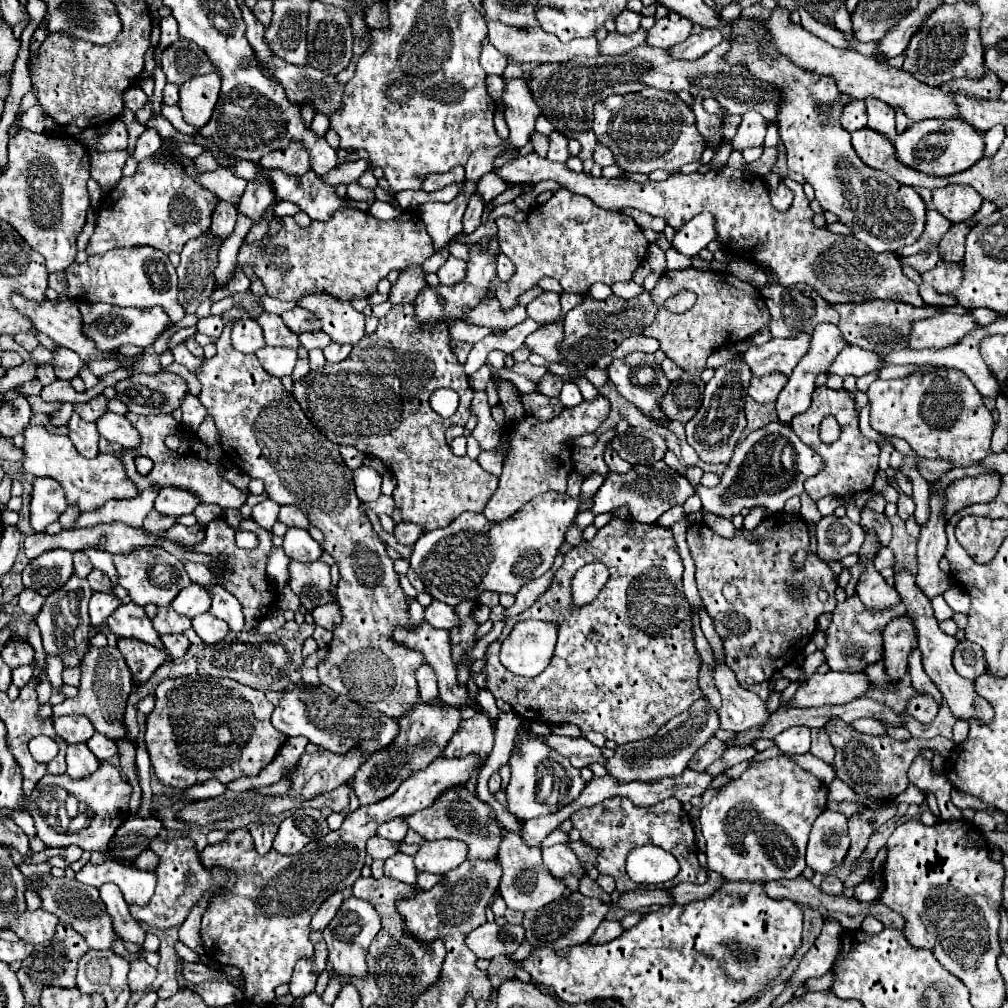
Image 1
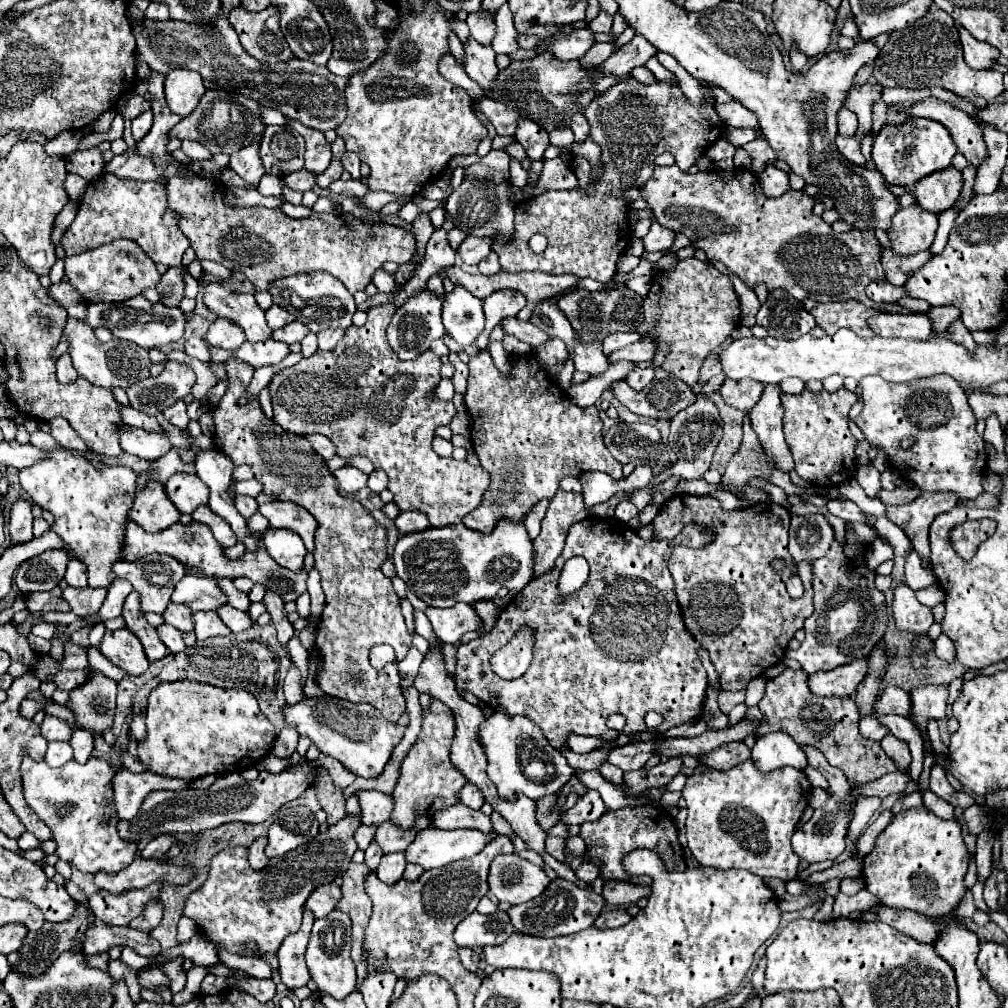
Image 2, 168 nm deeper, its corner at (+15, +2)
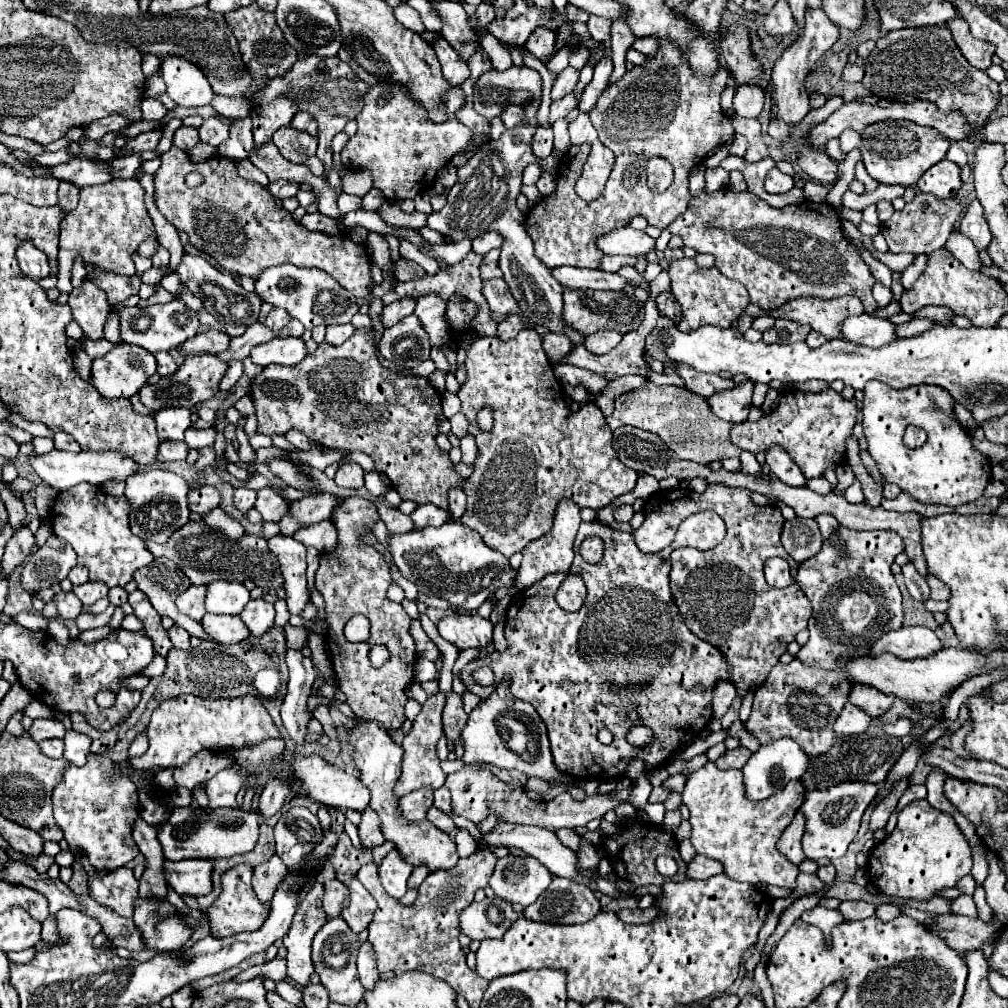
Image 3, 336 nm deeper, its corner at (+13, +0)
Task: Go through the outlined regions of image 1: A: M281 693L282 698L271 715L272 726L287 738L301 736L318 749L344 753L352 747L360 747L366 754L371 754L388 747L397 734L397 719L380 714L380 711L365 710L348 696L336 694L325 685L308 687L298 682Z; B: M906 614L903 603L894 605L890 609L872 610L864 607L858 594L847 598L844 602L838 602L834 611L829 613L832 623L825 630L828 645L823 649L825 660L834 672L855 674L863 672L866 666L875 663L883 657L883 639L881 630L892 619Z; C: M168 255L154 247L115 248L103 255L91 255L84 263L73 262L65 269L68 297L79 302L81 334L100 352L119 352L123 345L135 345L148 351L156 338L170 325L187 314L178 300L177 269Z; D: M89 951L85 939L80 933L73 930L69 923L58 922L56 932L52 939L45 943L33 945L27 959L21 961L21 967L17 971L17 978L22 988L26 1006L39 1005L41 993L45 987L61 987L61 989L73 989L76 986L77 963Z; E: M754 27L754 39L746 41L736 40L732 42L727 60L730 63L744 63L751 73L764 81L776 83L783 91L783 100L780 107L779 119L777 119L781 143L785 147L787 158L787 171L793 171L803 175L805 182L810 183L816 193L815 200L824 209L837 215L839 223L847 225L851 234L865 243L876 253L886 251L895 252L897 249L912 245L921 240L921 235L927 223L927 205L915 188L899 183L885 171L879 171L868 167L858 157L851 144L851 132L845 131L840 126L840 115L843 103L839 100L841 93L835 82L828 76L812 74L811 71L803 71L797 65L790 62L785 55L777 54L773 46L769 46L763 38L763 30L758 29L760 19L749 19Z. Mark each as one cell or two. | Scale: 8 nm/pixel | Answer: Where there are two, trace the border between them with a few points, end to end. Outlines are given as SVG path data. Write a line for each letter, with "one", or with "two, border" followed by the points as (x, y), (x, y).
A: one
B: one
C: two, border (79, 302), (108, 302), (110, 304), (140, 308), (160, 307), (171, 323)
D: one
E: one

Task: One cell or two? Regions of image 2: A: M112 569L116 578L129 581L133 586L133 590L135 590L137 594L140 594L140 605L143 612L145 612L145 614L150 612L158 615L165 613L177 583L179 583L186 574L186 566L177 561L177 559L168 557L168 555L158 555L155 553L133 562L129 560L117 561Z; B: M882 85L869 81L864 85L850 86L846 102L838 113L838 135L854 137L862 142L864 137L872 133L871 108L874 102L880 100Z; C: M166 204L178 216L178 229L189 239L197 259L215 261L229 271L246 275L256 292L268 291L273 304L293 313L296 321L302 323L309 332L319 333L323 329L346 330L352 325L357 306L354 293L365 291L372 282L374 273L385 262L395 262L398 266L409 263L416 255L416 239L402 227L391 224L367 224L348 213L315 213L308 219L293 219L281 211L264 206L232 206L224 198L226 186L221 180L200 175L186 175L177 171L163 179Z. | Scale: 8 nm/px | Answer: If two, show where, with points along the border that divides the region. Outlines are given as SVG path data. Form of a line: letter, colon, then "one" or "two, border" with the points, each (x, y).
A: one
B: two, border (844, 107), (846, 106), (856, 116), (857, 128), (854, 132), (855, 135)
C: two, border (268, 290), (267, 287), (278, 276), (323, 269), (331, 272), (352, 294)

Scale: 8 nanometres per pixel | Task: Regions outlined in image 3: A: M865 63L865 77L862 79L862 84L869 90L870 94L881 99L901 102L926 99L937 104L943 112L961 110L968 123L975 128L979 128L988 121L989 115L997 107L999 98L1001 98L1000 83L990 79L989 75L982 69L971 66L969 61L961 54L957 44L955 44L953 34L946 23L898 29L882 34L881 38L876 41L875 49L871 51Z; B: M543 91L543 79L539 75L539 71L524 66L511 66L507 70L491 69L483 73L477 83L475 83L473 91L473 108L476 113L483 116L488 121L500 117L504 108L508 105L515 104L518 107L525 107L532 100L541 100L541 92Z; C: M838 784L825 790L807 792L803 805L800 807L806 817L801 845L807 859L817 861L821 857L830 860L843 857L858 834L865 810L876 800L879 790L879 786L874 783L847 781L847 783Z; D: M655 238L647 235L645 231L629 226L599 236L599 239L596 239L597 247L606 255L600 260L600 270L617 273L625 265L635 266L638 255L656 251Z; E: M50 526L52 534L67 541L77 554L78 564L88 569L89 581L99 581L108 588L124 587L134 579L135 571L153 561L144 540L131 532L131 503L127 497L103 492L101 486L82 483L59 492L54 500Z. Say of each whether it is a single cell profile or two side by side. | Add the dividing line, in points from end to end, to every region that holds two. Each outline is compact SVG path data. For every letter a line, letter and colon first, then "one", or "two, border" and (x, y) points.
A: one
B: one
C: one
D: two, border (606, 255), (629, 255), (635, 258)
E: one

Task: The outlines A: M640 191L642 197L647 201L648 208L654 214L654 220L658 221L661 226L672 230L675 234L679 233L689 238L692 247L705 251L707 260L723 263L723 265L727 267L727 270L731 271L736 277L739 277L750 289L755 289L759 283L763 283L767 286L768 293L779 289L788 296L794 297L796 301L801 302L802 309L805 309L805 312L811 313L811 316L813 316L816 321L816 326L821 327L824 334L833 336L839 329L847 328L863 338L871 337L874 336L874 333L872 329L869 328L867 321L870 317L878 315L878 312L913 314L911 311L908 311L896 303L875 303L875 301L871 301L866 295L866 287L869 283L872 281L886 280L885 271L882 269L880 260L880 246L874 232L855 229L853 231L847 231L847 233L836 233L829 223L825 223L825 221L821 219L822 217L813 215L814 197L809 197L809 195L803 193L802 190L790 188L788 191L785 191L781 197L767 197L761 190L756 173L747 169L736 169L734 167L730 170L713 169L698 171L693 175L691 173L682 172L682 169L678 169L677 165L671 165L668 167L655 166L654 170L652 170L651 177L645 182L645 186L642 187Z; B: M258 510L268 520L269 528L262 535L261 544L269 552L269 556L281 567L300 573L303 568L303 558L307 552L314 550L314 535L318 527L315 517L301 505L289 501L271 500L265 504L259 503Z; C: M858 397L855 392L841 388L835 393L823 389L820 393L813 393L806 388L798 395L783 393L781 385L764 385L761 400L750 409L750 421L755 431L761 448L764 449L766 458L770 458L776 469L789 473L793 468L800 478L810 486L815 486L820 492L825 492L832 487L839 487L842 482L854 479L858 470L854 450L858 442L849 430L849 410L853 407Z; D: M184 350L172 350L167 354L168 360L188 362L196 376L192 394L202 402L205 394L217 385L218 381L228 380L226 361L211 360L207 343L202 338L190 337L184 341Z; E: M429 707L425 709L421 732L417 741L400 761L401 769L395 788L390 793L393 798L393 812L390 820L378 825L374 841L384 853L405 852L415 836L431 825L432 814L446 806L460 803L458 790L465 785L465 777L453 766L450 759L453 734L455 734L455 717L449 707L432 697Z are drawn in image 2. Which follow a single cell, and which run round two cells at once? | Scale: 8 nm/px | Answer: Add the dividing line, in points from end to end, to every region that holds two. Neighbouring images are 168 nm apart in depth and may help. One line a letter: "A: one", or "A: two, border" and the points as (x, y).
A: two, border (800, 301), (805, 298), (812, 298), (818, 302), (855, 298), (878, 311)
B: two, border (269, 528), (287, 528), (292, 530), (300, 538), (307, 551)
C: two, border (782, 392), (779, 398), (782, 410), (781, 430), (790, 450), (794, 467)
D: two, border (183, 350), (192, 357), (203, 361), (210, 360)
E: two, border (430, 818), (420, 814), (408, 828), (402, 828), (390, 820)

